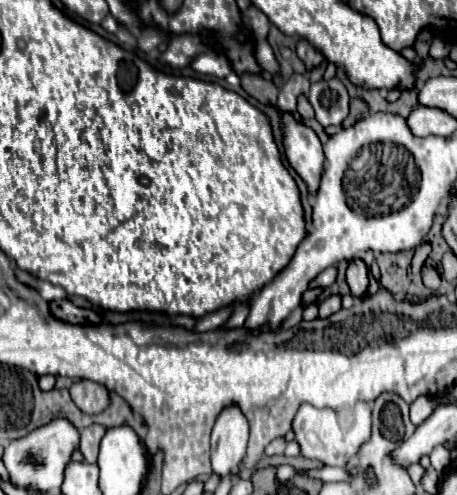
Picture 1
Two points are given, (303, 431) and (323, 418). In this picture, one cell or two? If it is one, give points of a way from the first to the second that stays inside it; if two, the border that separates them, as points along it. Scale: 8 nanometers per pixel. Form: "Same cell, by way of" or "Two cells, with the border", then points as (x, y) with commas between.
Same cell, by way of (312, 421)

